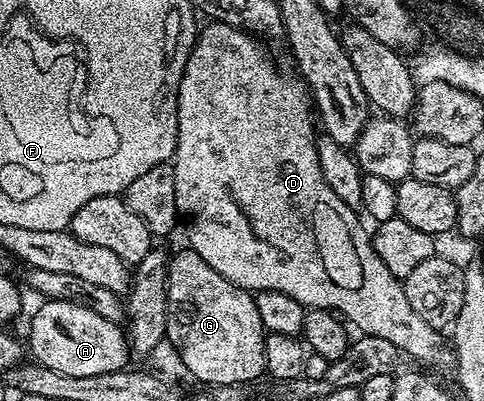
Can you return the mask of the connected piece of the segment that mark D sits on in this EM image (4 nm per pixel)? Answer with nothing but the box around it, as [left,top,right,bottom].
[173,22,455,368]

